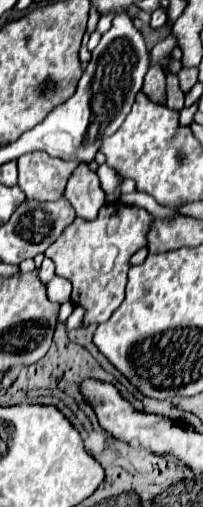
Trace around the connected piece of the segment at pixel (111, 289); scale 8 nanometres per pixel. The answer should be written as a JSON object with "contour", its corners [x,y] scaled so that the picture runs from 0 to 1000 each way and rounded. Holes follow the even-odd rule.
{"contour":[[[571,402],[552,414],[502,406],[473,434],[404,434],[374,430],[276,477],[246,481],[246,489],[217,497],[246,513],[276,521],[276,540],[315,544],[355,556],[355,596],[424,607],[414,639],[502,639],[522,635],[552,615],[601,600],[601,588],[621,584],[621,552],[640,533],[640,509],[690,493],[729,485],[729,458],[759,442],[759,426],[739,426],[709,410],[680,406],[621,406]],[[552,481],[581,489],[581,505],[562,513],[562,525],[542,536],[493,536],[453,525],[453,501],[473,489]]]}

